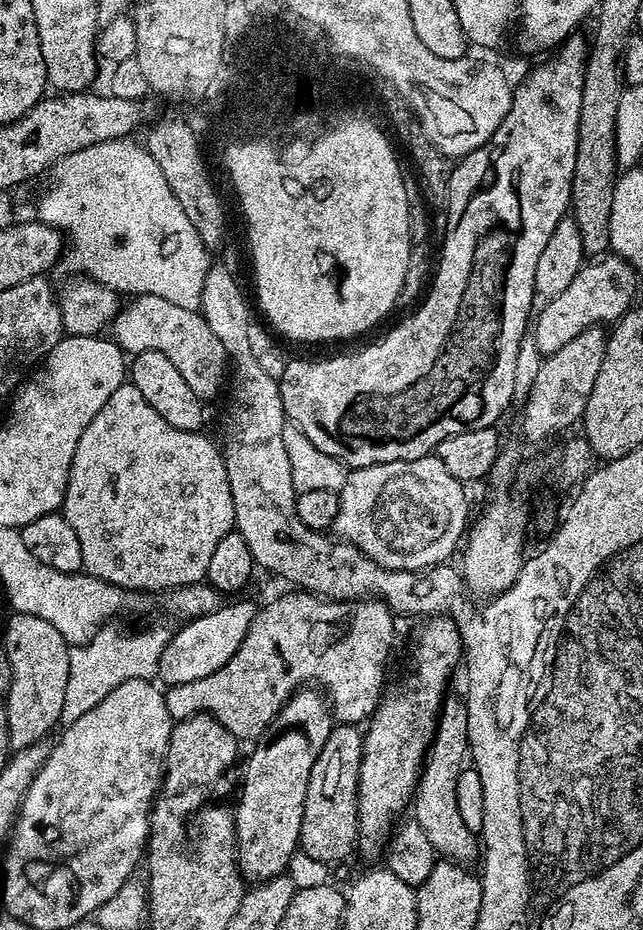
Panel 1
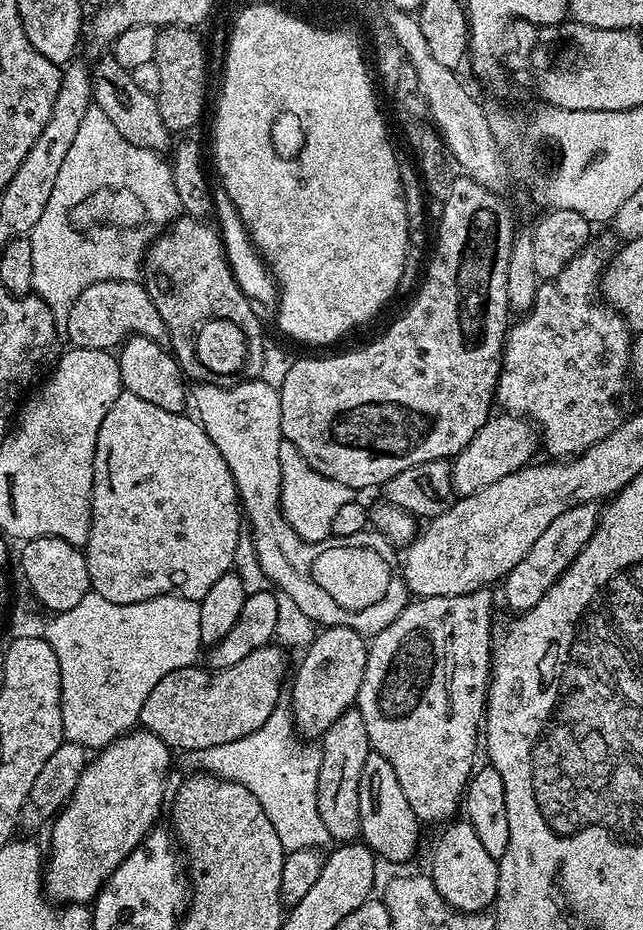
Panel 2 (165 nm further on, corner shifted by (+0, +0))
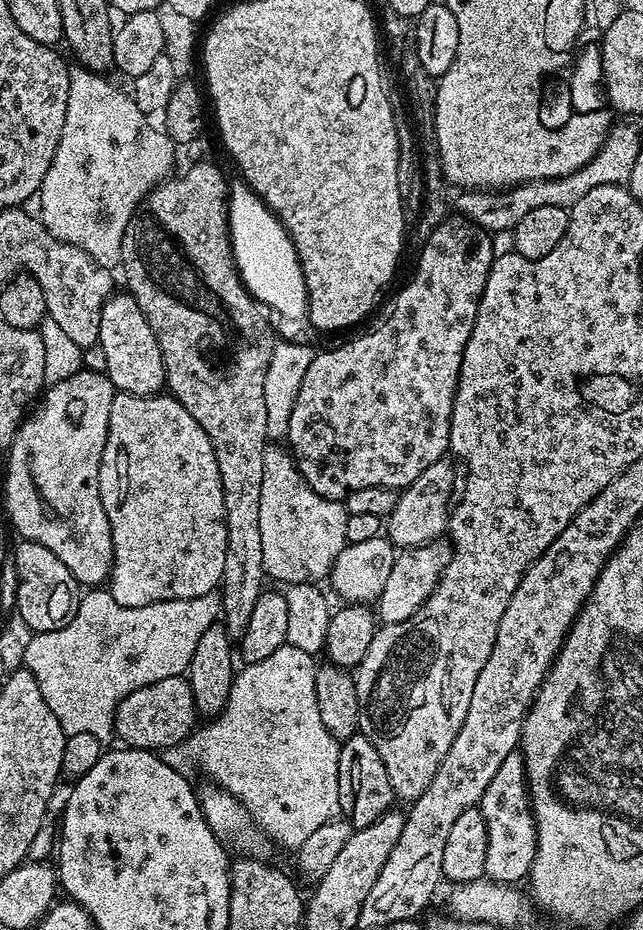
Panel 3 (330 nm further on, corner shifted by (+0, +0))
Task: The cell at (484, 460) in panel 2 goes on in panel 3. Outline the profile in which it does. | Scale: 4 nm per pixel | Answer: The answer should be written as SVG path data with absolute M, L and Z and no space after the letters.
M447 459L434 462L434 466L427 468L415 482L399 493L394 510L386 518L386 535L397 549L407 550L433 543L441 537L440 531L445 531L450 516L448 499L452 496L452 483L456 480L448 463Z

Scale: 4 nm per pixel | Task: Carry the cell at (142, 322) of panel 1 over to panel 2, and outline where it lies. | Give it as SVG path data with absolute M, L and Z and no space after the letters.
M107 280L82 290L68 319L66 339L71 347L112 350L129 336L145 336L161 342L168 339L166 322L162 322L162 314L158 314L158 306L154 306L143 283L136 280Z

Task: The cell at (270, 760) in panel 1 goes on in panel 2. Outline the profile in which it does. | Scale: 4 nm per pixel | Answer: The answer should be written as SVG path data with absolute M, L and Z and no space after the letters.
M346 626L325 627L315 633L315 639L306 648L305 656L296 668L296 677L290 680L292 722L301 737L323 737L337 718L355 705L362 678L366 674L368 650L365 637Z

